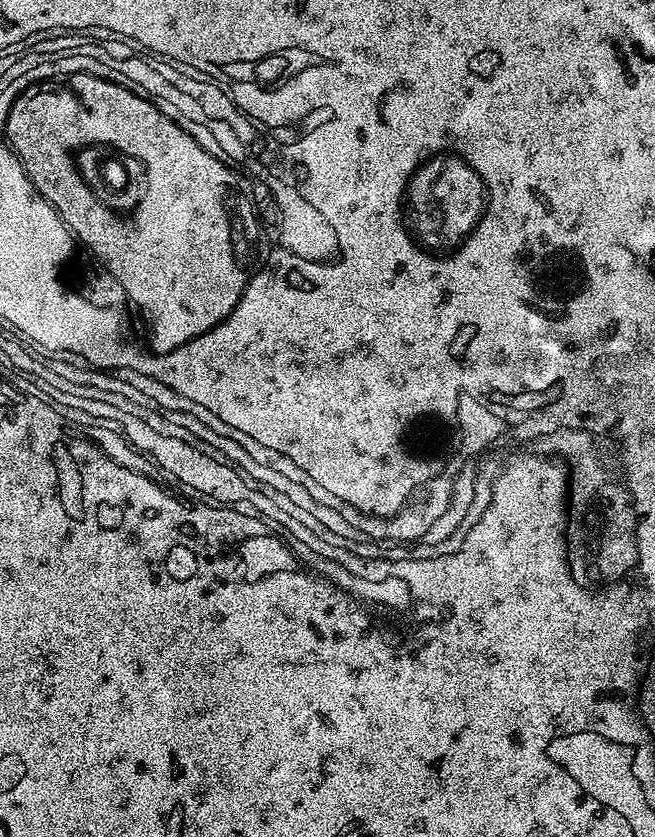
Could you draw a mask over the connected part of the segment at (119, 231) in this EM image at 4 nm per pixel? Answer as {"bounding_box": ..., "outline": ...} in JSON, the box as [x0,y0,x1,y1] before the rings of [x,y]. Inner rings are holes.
{"bounding_box":[8,76,254,354],"outline":[[[76,76],[76,80],[72,80],[72,84],[64,84],[64,88],[32,88],[32,92],[28,92],[28,96],[24,96],[24,100],[20,100],[16,108],[12,108],[12,120],[8,120],[8,132],[12,132],[12,144],[20,148],[20,156],[24,156],[24,164],[28,167],[32,180],[40,184],[40,192],[44,192],[45,202],[56,204],[56,208],[60,208],[60,212],[68,216],[68,224],[76,224],[76,232],[80,232],[80,236],[84,236],[84,240],[88,240],[88,244],[96,248],[96,256],[104,256],[104,260],[108,260],[108,268],[112,268],[112,272],[116,272],[116,276],[124,280],[124,288],[128,295],[127,303],[133,304],[140,311],[140,316],[148,327],[147,347],[151,351],[157,354],[174,351],[178,346],[206,334],[206,330],[218,326],[232,313],[234,306],[238,306],[250,279],[248,264],[250,268],[250,257],[254,252],[250,243],[250,233],[254,228],[252,223],[254,205],[249,193],[241,177],[215,151],[207,152],[203,148],[205,145],[197,137],[186,134],[182,126],[178,126],[169,116],[162,114],[162,110],[151,104],[147,96],[132,92],[114,82],[100,84],[100,80],[88,80],[88,76]],[[88,140],[108,140],[108,144],[116,144],[116,148],[124,148],[124,152],[132,152],[132,156],[144,156],[144,164],[148,164],[148,196],[144,196],[144,204],[140,204],[136,220],[128,220],[128,224],[123,224],[122,221],[116,220],[116,216],[108,216],[108,212],[104,212],[104,208],[100,208],[100,204],[96,204],[92,196],[88,196],[88,188],[80,184],[80,176],[72,172],[72,160],[68,160],[68,148],[76,148],[76,144],[88,144]]]}

